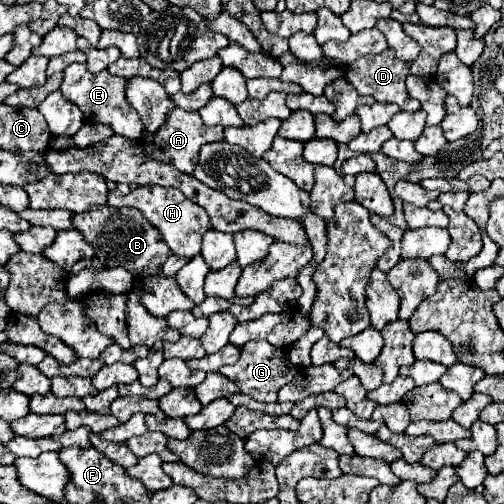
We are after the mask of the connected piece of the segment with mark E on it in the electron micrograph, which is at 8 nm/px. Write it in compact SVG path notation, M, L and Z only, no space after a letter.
M71 64L65 70L65 80L61 84L61 92L65 94L65 98L73 100L73 104L79 106L79 110L85 114L85 118L89 122L109 124L115 130L115 134L131 138L131 140L141 138L143 124L141 124L141 118L137 116L135 108L131 108L131 104L125 98L125 80L109 74L107 70L99 72L99 74L91 74L87 70L87 64Z

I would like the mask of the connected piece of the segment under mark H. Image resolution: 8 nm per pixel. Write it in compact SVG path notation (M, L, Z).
M137 186L129 194L121 194L119 190L113 190L109 192L109 204L117 208L127 206L127 208L139 210L161 232L169 250L175 256L183 256L183 258L195 258L201 252L203 234L211 228L207 212L201 206L193 204L193 200L189 200L181 190L175 190L175 188Z

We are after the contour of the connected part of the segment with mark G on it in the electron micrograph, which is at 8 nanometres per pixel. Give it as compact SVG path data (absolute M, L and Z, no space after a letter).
M251 340L249 344L245 344L241 348L241 358L219 370L223 376L227 376L229 380L237 382L241 392L259 400L259 402L277 402L277 392L281 390L281 386L285 386L289 380L293 380L293 376L299 372L299 368L295 364L291 364L287 350L285 348L273 348L269 342L265 340Z

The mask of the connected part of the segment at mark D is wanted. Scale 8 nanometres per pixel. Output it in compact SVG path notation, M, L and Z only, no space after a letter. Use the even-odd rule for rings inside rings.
M387 48L385 52L375 54L375 56L361 56L345 68L345 78L353 84L353 88L359 94L369 94L377 102L395 102L405 112L417 112L421 108L421 104L417 100L413 100L405 90L407 74L409 74L409 64L397 60L391 48Z

